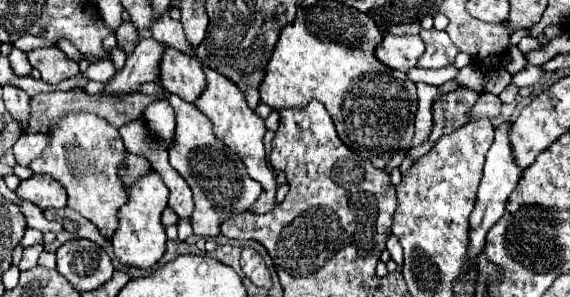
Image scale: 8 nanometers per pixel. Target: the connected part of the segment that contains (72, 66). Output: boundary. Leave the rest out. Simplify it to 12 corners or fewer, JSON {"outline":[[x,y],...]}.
{"outline":[[58,47],[34,49],[28,59],[46,83],[80,73]]}

